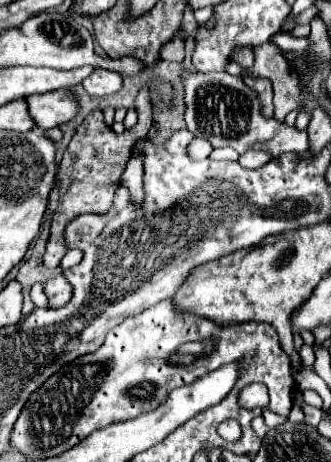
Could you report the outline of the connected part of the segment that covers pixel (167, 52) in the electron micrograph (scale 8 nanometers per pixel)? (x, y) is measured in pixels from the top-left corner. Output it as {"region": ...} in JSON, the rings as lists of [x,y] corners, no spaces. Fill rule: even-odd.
{"region":[[[179,30],[169,42],[167,46],[161,48],[161,58],[163,60],[183,60],[183,38],[185,38],[185,30]]]}

